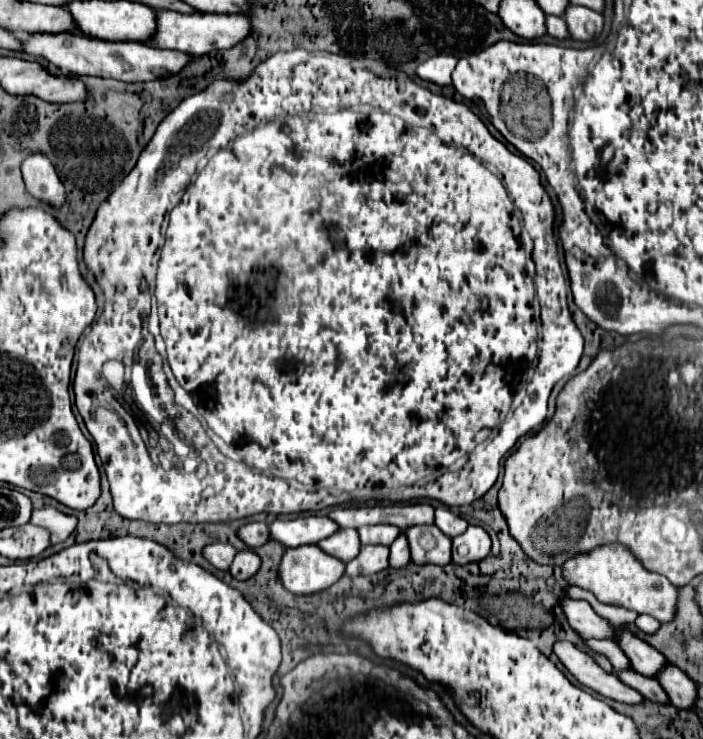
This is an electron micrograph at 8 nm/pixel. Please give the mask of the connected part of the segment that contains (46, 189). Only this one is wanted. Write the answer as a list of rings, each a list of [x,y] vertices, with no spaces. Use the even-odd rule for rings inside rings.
[[[31,152],[27,154],[27,158],[21,164],[21,172],[23,172],[23,180],[27,190],[39,198],[45,200],[53,206],[61,206],[65,200],[65,188],[53,168],[53,164],[49,162],[49,158],[43,152]]]

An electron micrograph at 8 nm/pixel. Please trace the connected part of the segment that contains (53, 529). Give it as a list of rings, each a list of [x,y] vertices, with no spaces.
[[[41,508],[41,510],[33,510],[33,518],[29,520],[29,524],[45,528],[49,532],[51,544],[59,544],[75,530],[77,518],[67,516],[55,508]]]

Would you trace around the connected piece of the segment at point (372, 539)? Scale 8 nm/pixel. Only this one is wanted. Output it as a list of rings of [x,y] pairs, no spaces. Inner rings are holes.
[[[367,524],[357,528],[361,544],[385,544],[389,546],[397,536],[399,536],[399,528],[393,528],[391,524]]]

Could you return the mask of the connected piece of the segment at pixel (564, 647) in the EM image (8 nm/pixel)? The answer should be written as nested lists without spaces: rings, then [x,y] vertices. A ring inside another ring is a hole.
[[[555,642],[553,652],[559,656],[563,666],[579,680],[579,684],[617,702],[637,704],[643,700],[637,690],[625,686],[615,674],[607,674],[587,652],[575,648],[571,642]]]

